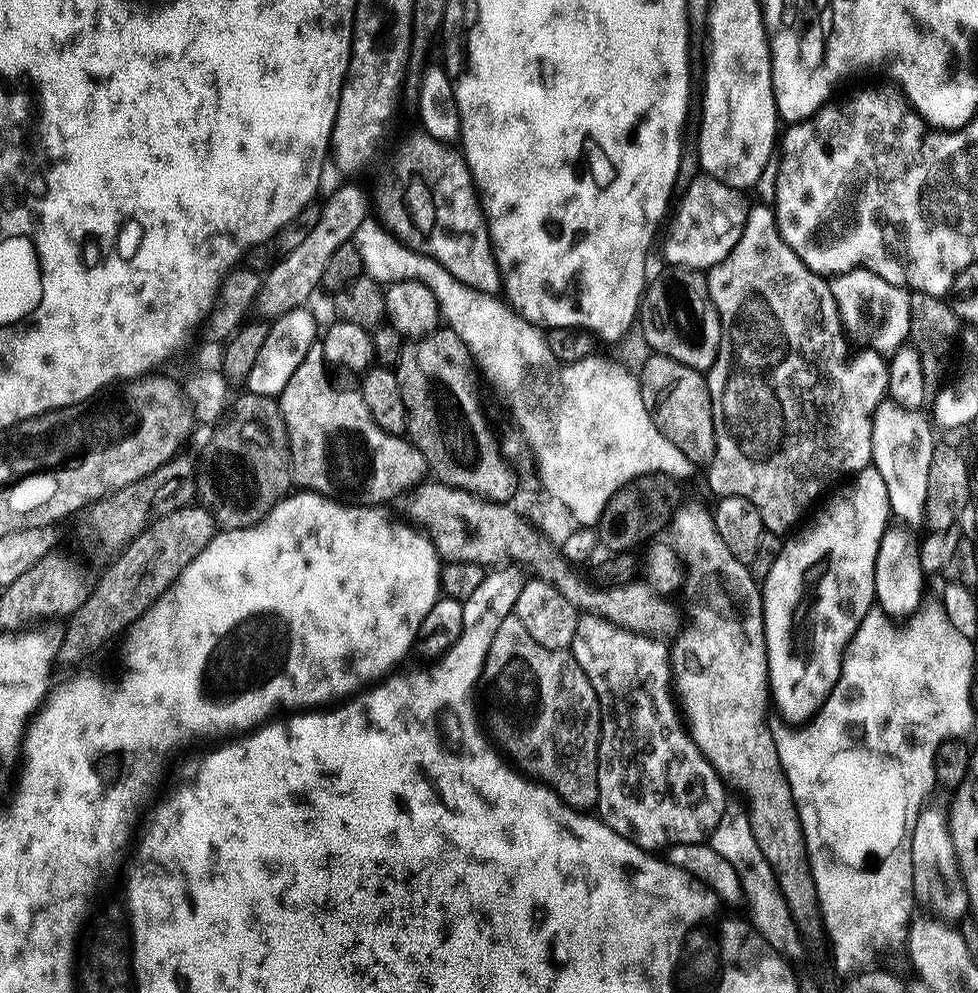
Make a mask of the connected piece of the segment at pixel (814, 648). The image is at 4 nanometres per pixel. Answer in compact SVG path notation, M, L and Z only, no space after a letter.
M869 466L840 487L819 505L820 513L812 521L809 519L792 534L797 536L787 537L789 540L785 542L784 549L768 568L768 577L762 580L770 696L775 707L776 704L780 707L781 714L795 722L810 720L835 686L840 677L844 650L865 616L873 611L876 598L876 559L880 544L886 539L884 527L890 521L886 482L882 482L882 474L878 474L875 466Z

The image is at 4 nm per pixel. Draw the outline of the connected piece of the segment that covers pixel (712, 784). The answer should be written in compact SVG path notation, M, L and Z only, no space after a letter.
M584 614L576 621L574 638L570 645L572 656L582 666L586 678L590 678L590 686L594 686L594 694L598 694L600 703L600 745L598 746L598 798L596 808L598 809L599 819L610 825L618 834L622 834L627 840L632 840L642 849L661 850L667 849L673 844L698 845L705 843L711 837L712 832L718 826L718 822L725 815L724 807L728 804L728 796L724 793L726 784L718 775L716 768L703 755L698 754L699 746L693 739L691 731L687 727L676 728L676 720L681 716L678 711L677 701L674 699L674 692L670 685L674 677L670 667L670 652L667 647L663 648L659 639L651 636L642 636L639 633L627 632L624 629L612 625L600 616Z

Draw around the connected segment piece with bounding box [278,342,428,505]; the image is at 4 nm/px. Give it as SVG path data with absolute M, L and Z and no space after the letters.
M317 342L278 397L288 432L293 481L301 489L319 492L321 496L351 498L365 504L383 505L388 502L384 500L403 497L425 479L426 458L411 440L382 430L370 418L370 410L366 410L366 402L355 387L335 388L328 370L324 345Z

